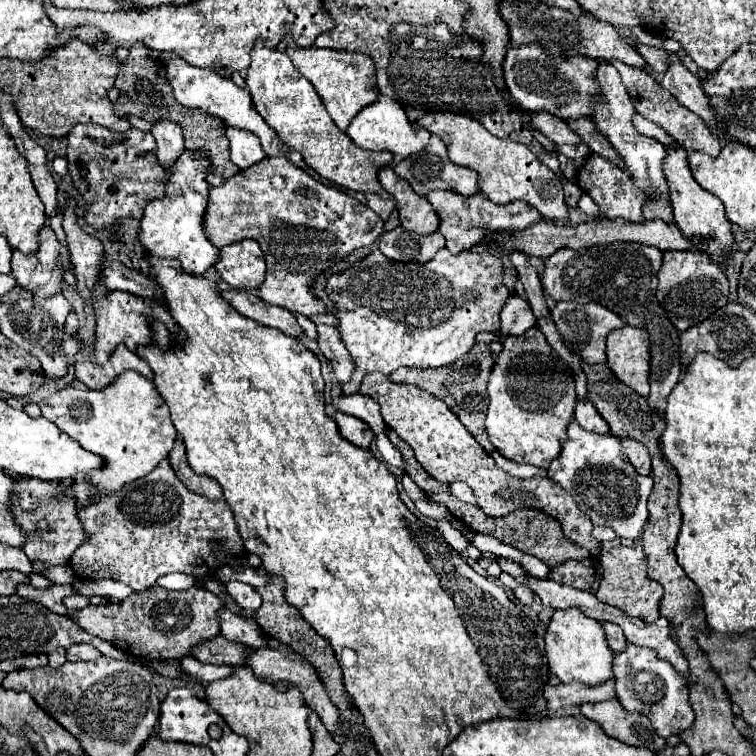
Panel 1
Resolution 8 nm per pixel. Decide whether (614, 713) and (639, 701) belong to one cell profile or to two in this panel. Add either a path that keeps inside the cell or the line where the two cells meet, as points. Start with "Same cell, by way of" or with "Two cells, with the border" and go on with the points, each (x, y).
Two cells, with the border (616, 697), (624, 707), (624, 710), (631, 713), (643, 713), (643, 715), (650, 719), (656, 734), (667, 738)

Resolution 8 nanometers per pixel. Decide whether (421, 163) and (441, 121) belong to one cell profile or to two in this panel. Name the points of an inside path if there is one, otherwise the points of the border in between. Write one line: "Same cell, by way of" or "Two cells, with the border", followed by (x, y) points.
Two cells, with the border (431, 135), (439, 136), (440, 140), (444, 141), (448, 158), (454, 164), (467, 166), (478, 173), (478, 186), (481, 193)

